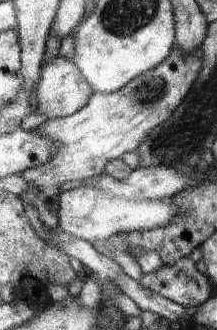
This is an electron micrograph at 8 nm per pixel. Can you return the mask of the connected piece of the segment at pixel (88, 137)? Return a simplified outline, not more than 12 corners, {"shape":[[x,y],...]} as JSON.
{"shape":[[174,47],[125,88],[36,129],[57,146],[20,176],[48,231],[62,185],[136,152],[184,103],[200,53]]}

